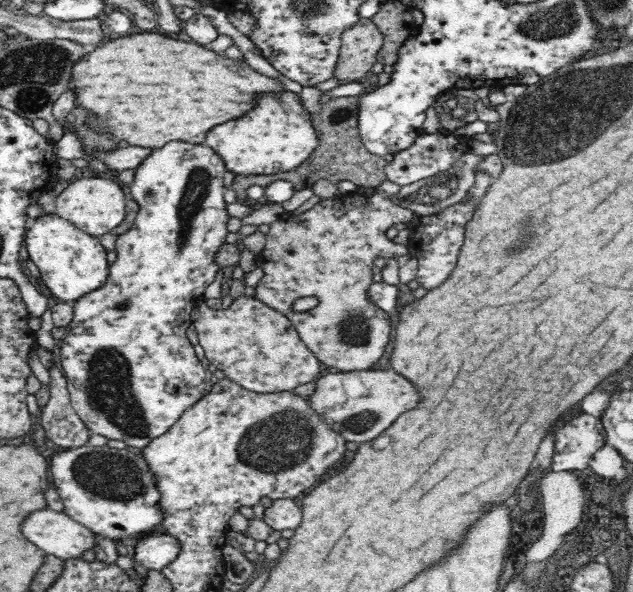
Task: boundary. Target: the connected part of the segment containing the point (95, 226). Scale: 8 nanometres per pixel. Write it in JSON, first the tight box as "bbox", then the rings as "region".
{"bbox":[55,177,126,237],"region":[[[83,177],[70,183],[56,197],[55,213],[93,237],[115,229],[125,217],[126,194],[114,181],[101,177]]]}

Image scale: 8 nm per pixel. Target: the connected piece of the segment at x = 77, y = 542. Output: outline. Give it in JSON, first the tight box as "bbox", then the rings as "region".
{"bbox":[22,510,95,559],"region":[[[36,510],[28,514],[28,518],[22,524],[22,534],[30,538],[40,550],[54,554],[61,559],[71,559],[82,557],[85,550],[92,549],[95,545],[95,533],[84,525],[73,520],[64,512],[54,512],[54,510]]]}

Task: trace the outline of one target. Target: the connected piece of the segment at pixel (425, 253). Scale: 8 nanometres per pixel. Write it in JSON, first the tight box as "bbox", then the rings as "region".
{"bbox":[406,201,477,289],"region":[[[474,201],[458,202],[448,206],[438,214],[415,215],[406,227],[411,231],[408,251],[418,260],[418,271],[415,280],[424,288],[431,289],[440,286],[444,279],[455,269],[457,258],[460,256],[460,247],[464,242],[466,223],[472,218],[477,204]]]}

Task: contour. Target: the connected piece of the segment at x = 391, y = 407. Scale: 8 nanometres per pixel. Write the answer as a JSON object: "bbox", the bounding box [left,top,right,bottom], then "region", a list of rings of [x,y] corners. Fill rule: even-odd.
{"bbox":[308,370,418,442],"region":[[[364,370],[321,374],[316,378],[314,392],[308,396],[309,405],[332,424],[340,436],[348,442],[368,442],[384,432],[402,412],[410,410],[418,402],[416,388],[400,374],[388,370]]]}

